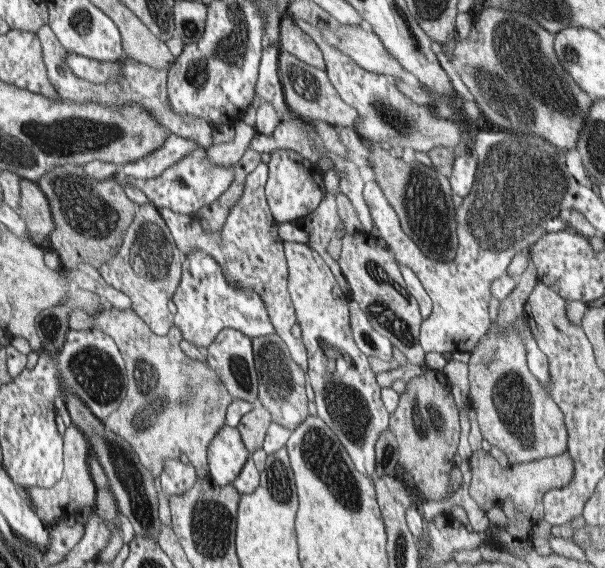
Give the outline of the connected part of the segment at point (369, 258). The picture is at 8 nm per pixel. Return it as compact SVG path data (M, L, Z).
M365 231L342 233L343 247L338 261L350 283L349 296L367 314L377 333L384 335L413 364L423 364L425 352L420 346L420 327L423 316L418 301L409 293L402 271L394 256L380 247L376 237Z

